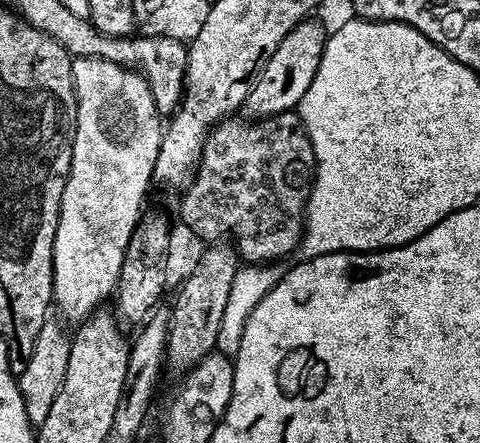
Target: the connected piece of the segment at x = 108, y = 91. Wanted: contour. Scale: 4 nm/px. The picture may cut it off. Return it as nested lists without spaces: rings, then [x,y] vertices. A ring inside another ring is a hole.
[[[76,56],[71,61],[71,69],[77,98],[77,122],[71,169],[61,194],[61,210],[53,246],[53,304],[56,309],[59,307],[58,315],[68,325],[78,326],[102,305],[99,303],[107,295],[110,297],[116,291],[129,238],[144,211],[143,199],[147,196],[147,188],[152,187],[151,175],[165,124],[155,108],[147,80],[138,71],[123,68],[100,56]]]

